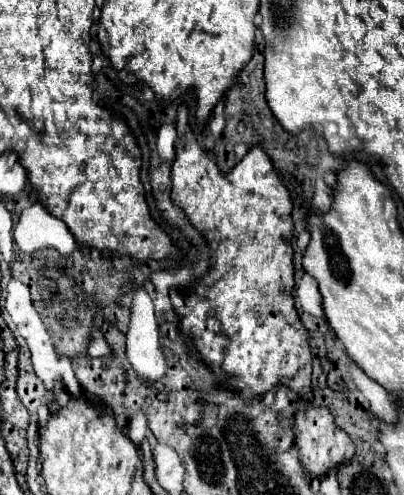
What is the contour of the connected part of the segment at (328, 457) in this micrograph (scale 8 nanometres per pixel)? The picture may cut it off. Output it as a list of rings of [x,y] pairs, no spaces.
[[[309,406],[303,412],[303,416],[305,416],[305,420],[295,418],[295,444],[299,446],[301,462],[303,462],[305,470],[311,474],[311,478],[321,478],[329,468],[337,468],[341,462],[353,458],[355,444],[345,430],[337,432],[335,418],[333,418],[329,408]]]

